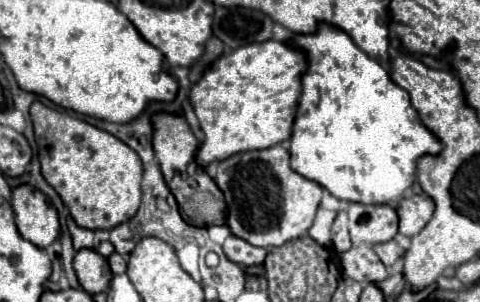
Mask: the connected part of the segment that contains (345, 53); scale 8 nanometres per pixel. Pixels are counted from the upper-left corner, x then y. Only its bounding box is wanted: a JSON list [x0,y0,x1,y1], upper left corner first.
[289,23,443,205]

